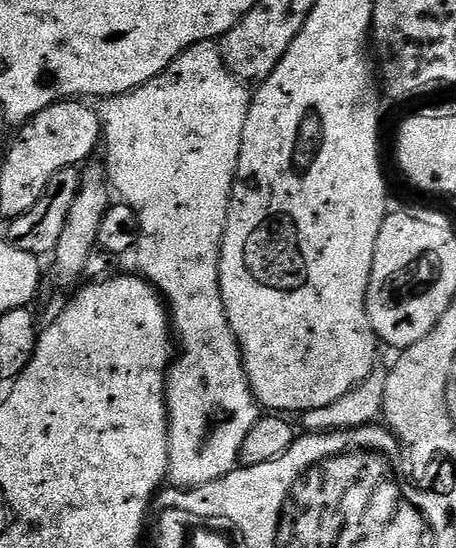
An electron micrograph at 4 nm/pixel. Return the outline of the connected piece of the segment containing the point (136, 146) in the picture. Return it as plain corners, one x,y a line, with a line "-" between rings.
216,41
200,42
187,48
171,65
159,72
147,84
138,90
116,94
110,98
102,98
99,102
99,113
103,127
103,164
107,169
107,177
112,189
121,193
120,201
133,209
139,220
139,236
135,247
137,266
140,277
146,278
152,286
161,291
169,308
171,325
179,343
179,353
174,357
172,366
165,380
165,403
169,406
169,472
172,485
177,488
196,488
203,484
211,484
215,480
225,478
232,470
238,469
243,440
247,440
247,432
255,428
259,417
259,403
245,375
245,365
241,359
241,349
237,343
235,332
227,320
227,312
223,308
223,296
219,284
219,264
221,263
221,241
227,228
227,212
229,201
233,195
233,185
237,179
239,152
243,144
243,124
247,124
247,112
251,101
251,90
241,79
236,78
221,59
221,47

